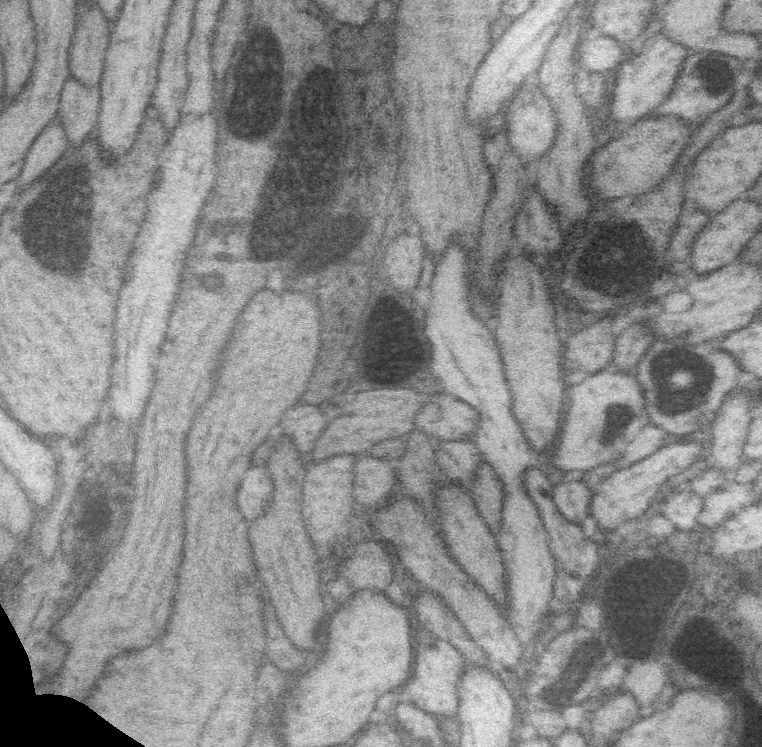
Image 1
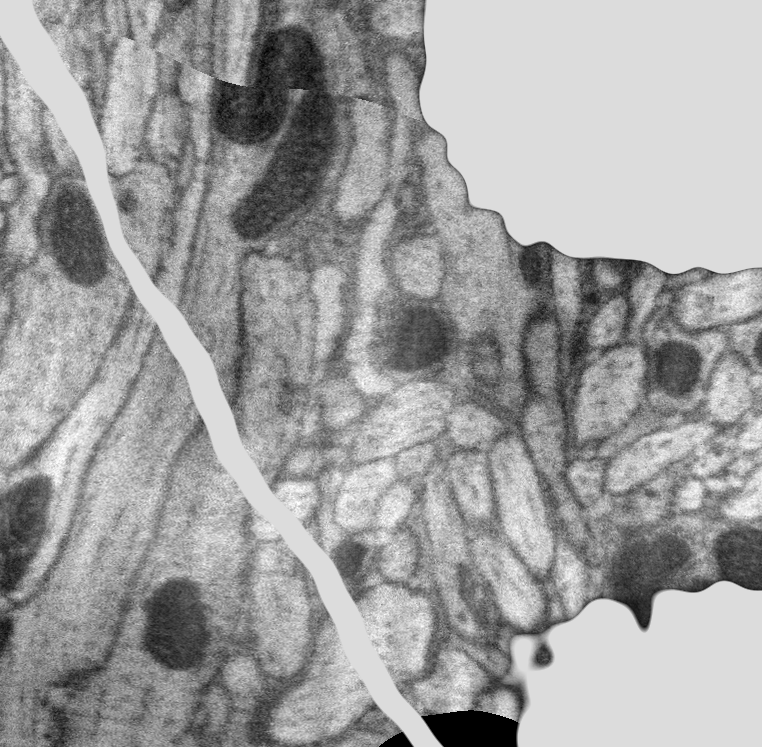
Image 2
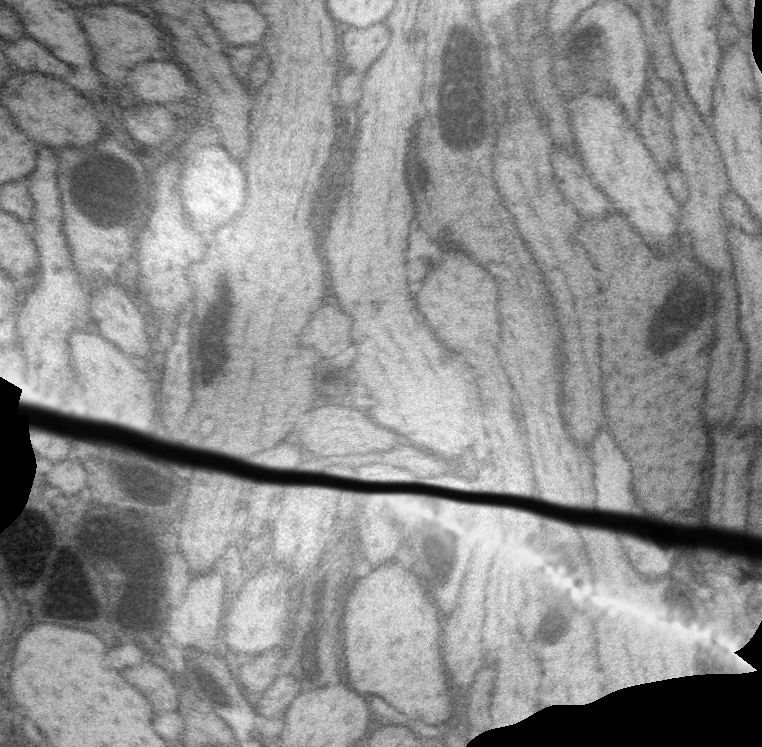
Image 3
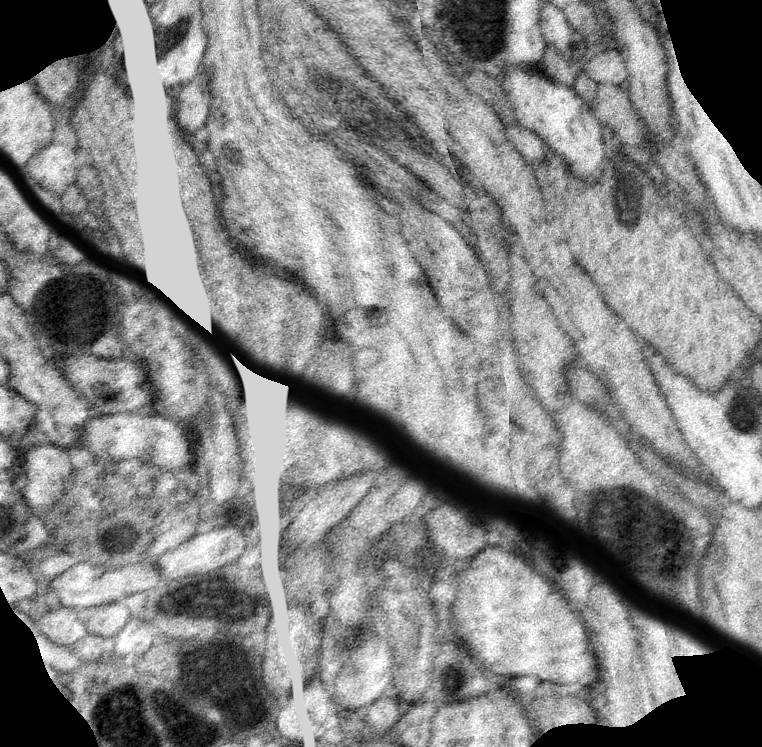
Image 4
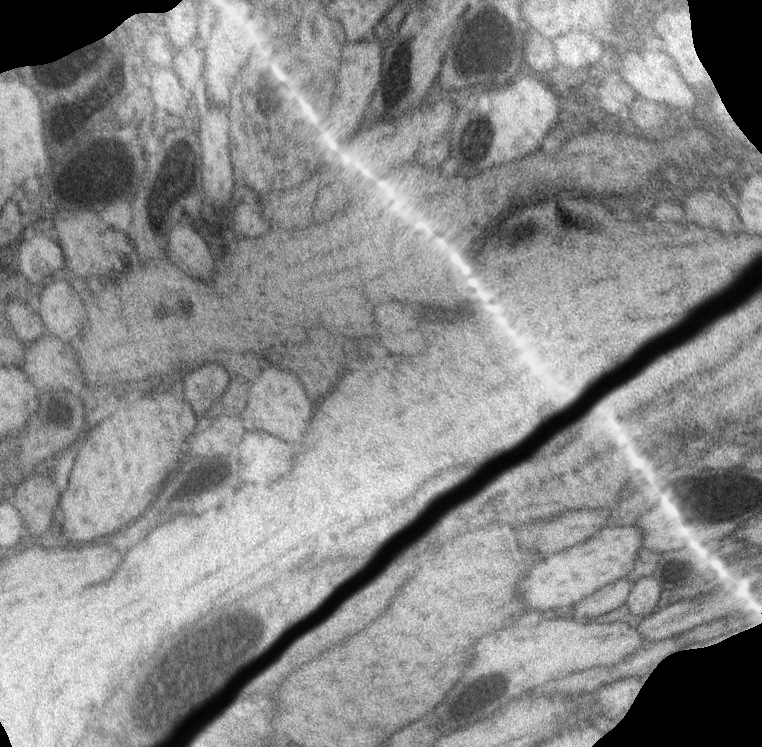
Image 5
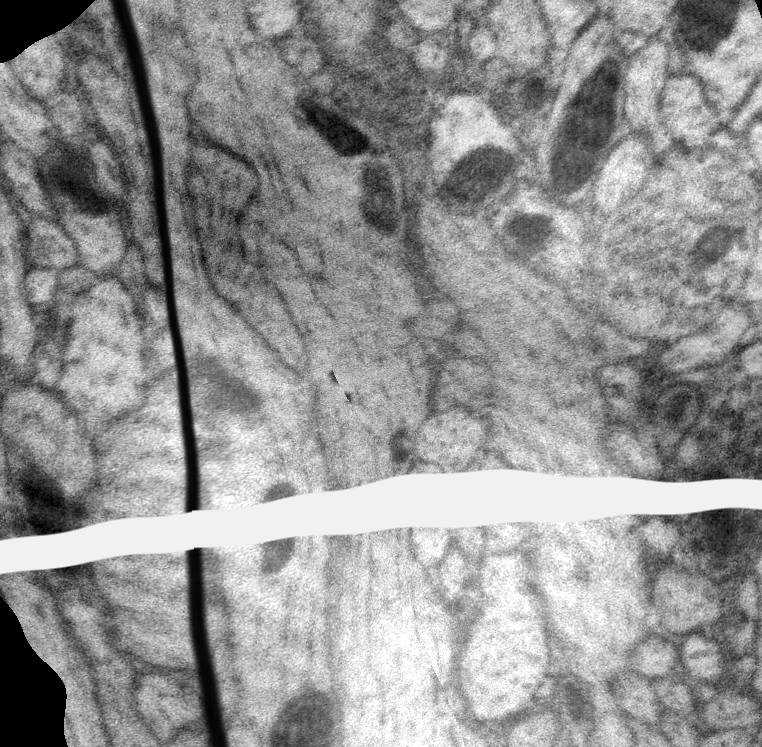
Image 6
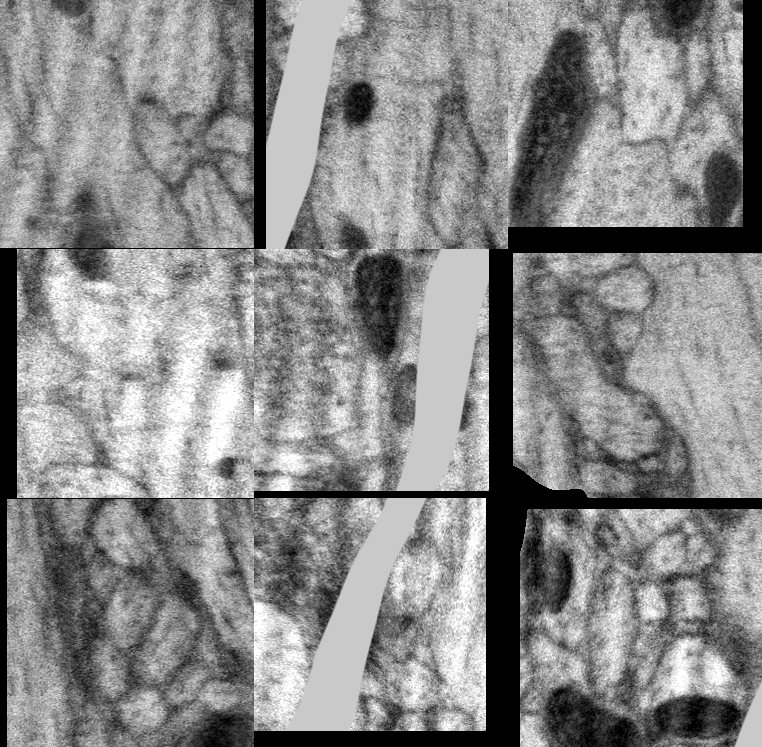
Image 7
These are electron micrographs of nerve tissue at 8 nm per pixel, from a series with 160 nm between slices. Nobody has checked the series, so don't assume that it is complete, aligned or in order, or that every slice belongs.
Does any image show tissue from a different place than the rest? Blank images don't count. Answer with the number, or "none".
none

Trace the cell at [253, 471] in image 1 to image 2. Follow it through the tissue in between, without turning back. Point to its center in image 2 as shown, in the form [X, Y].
[293, 501]

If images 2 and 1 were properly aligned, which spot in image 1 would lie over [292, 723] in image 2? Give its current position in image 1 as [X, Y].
[329, 720]

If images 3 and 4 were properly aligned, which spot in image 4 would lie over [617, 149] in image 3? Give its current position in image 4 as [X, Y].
[526, 68]

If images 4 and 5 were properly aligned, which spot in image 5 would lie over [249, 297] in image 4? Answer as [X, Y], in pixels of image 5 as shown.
[486, 224]

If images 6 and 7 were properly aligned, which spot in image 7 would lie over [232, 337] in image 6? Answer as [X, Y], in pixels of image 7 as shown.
[521, 73]

